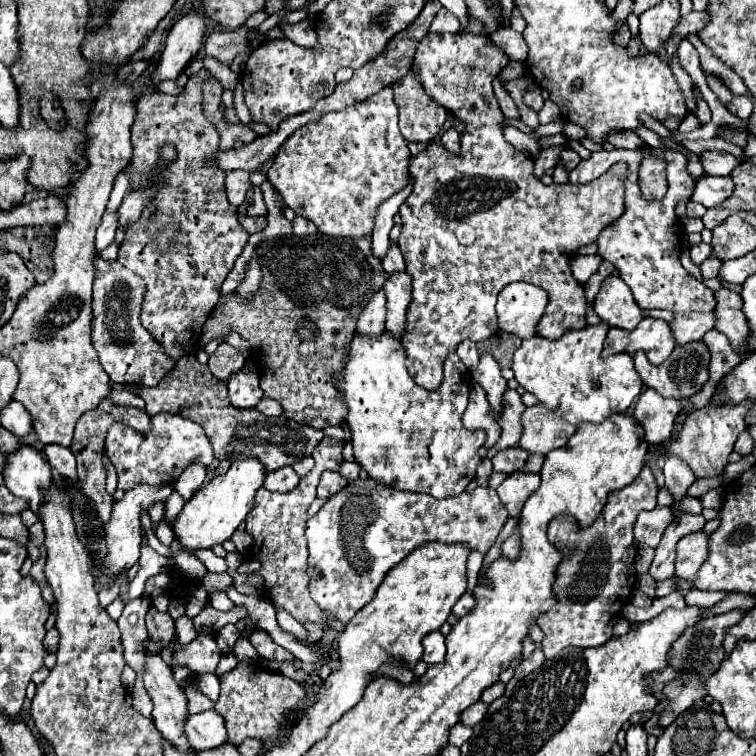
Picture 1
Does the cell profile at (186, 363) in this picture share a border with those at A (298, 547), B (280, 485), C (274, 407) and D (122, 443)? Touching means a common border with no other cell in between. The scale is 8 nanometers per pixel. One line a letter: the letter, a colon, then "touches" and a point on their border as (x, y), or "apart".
A: touches (316, 445)
B: touches (278, 468)
C: touches (266, 415)
D: touches (192, 421)

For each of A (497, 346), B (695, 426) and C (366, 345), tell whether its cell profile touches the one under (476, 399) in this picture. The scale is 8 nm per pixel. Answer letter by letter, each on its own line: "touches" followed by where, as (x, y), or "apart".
A: apart
B: apart
C: touches (465, 411)

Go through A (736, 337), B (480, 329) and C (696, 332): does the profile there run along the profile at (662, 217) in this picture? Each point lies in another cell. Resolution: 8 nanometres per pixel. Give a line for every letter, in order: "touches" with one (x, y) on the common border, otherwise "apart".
A: touches (715, 300)
B: touches (623, 192)
C: touches (693, 312)

